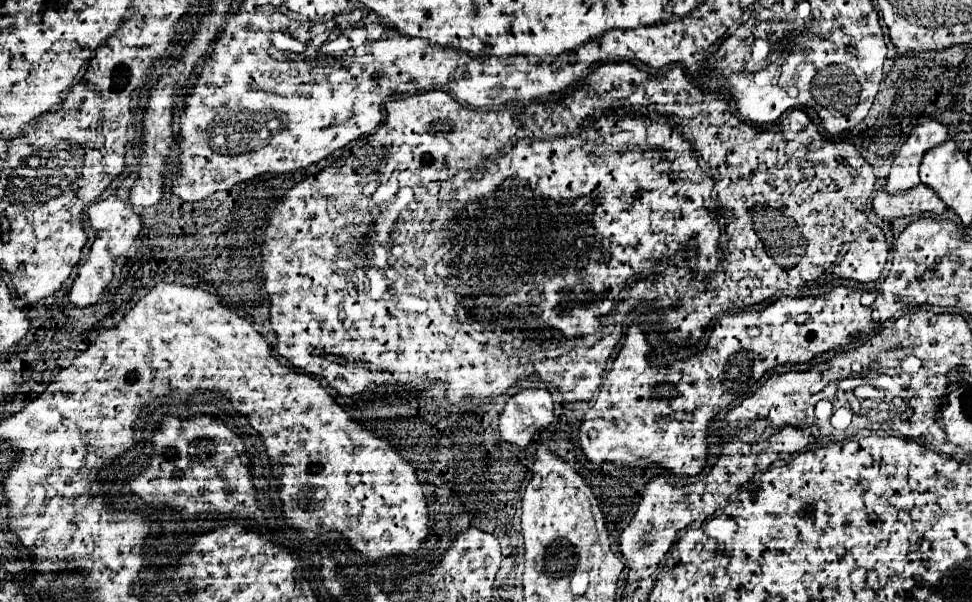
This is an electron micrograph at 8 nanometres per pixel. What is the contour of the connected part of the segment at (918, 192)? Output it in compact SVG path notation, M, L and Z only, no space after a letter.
M920 183L896 195L890 195L888 191L878 191L878 195L874 197L872 209L882 219L894 219L904 215L920 215L920 213L940 215L944 213L946 205L928 185Z

